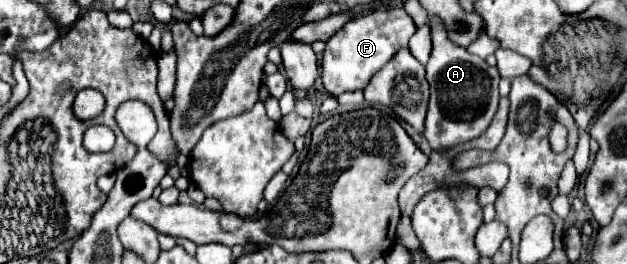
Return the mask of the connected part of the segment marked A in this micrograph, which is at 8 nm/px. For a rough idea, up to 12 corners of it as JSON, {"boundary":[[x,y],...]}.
{"boundary":[[431,20],[423,134],[447,152],[481,136],[499,72]]}

